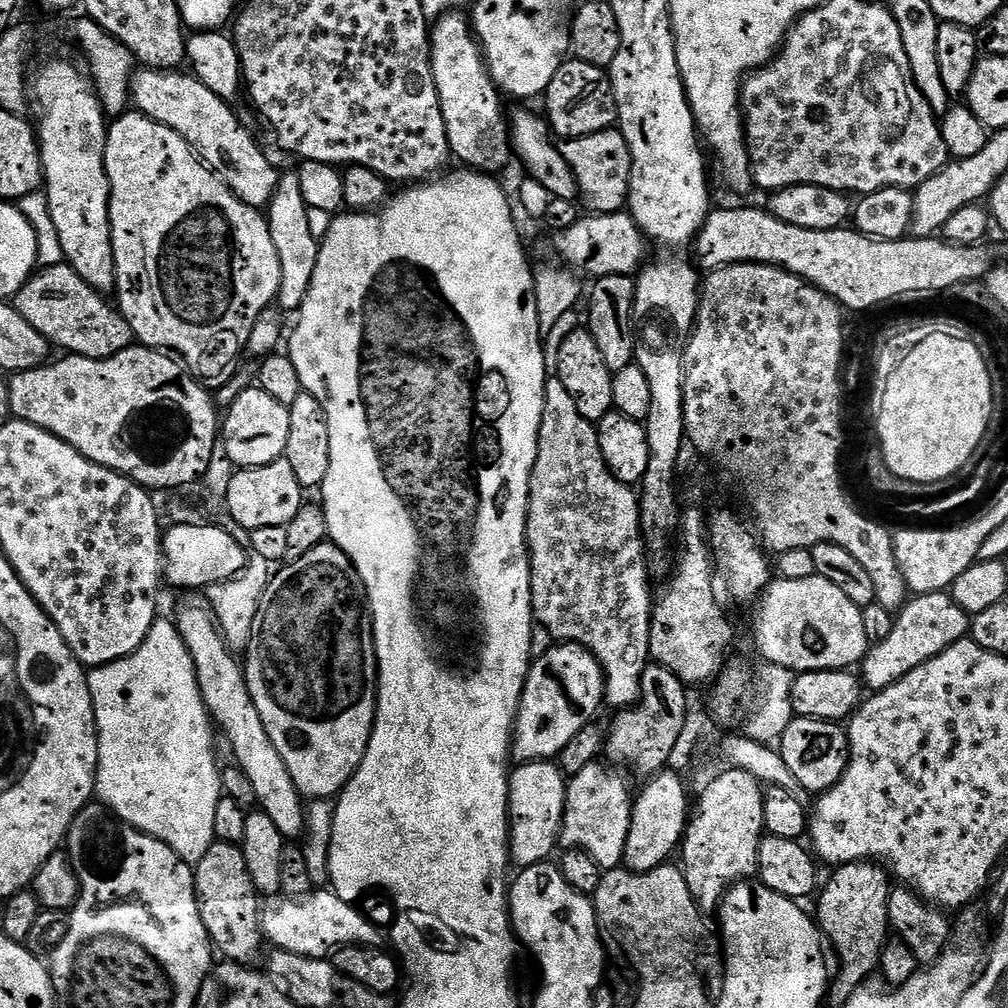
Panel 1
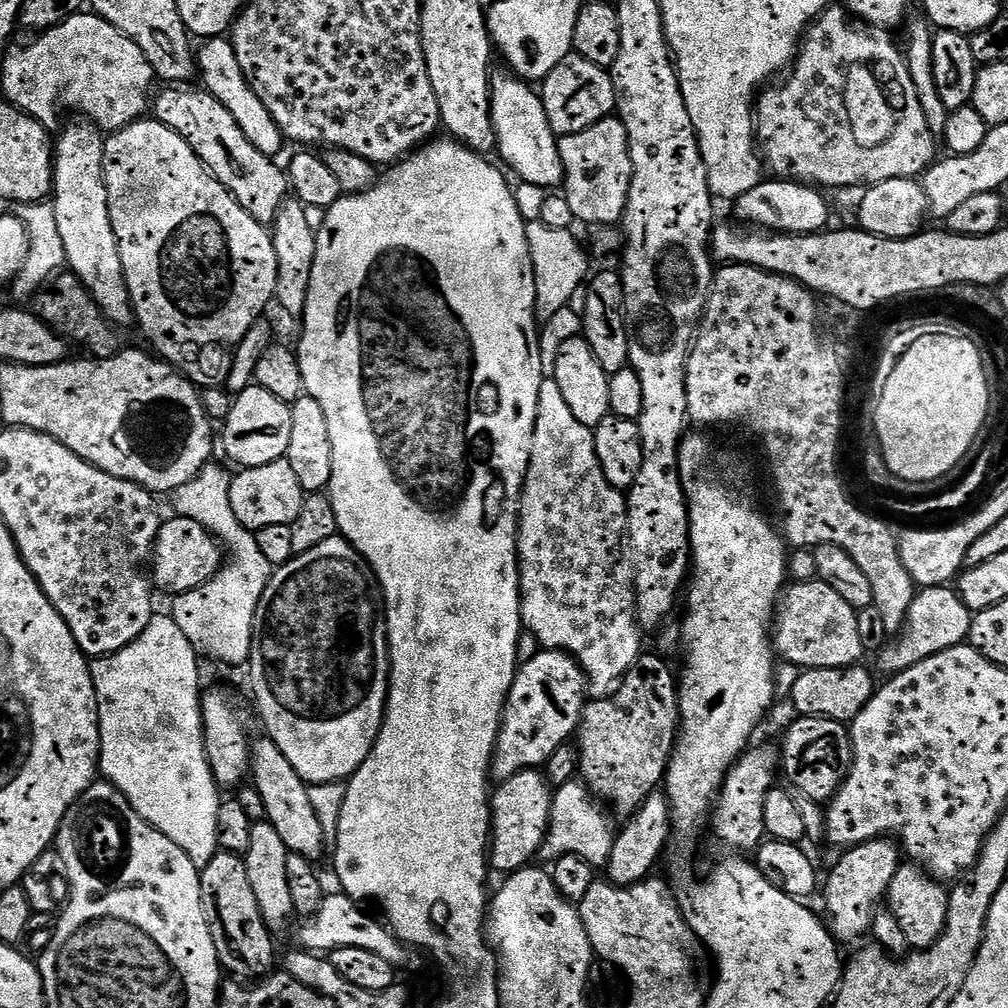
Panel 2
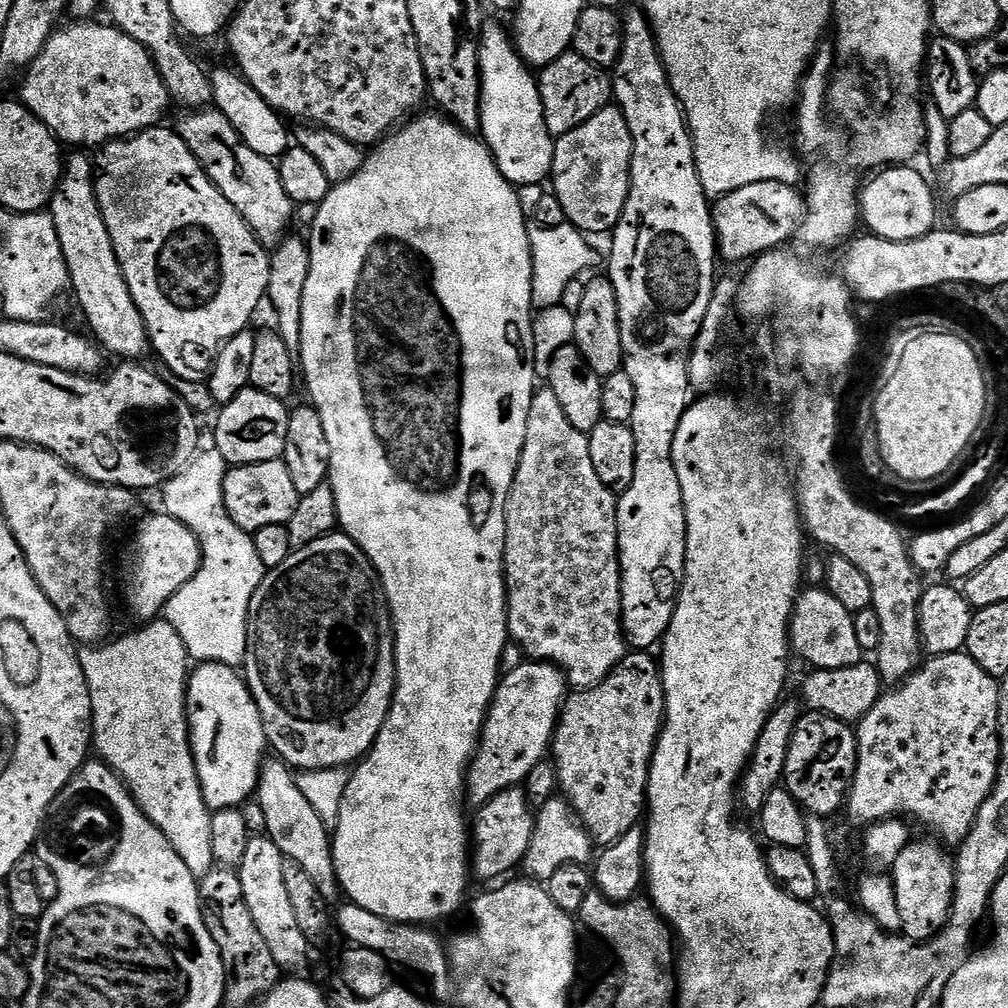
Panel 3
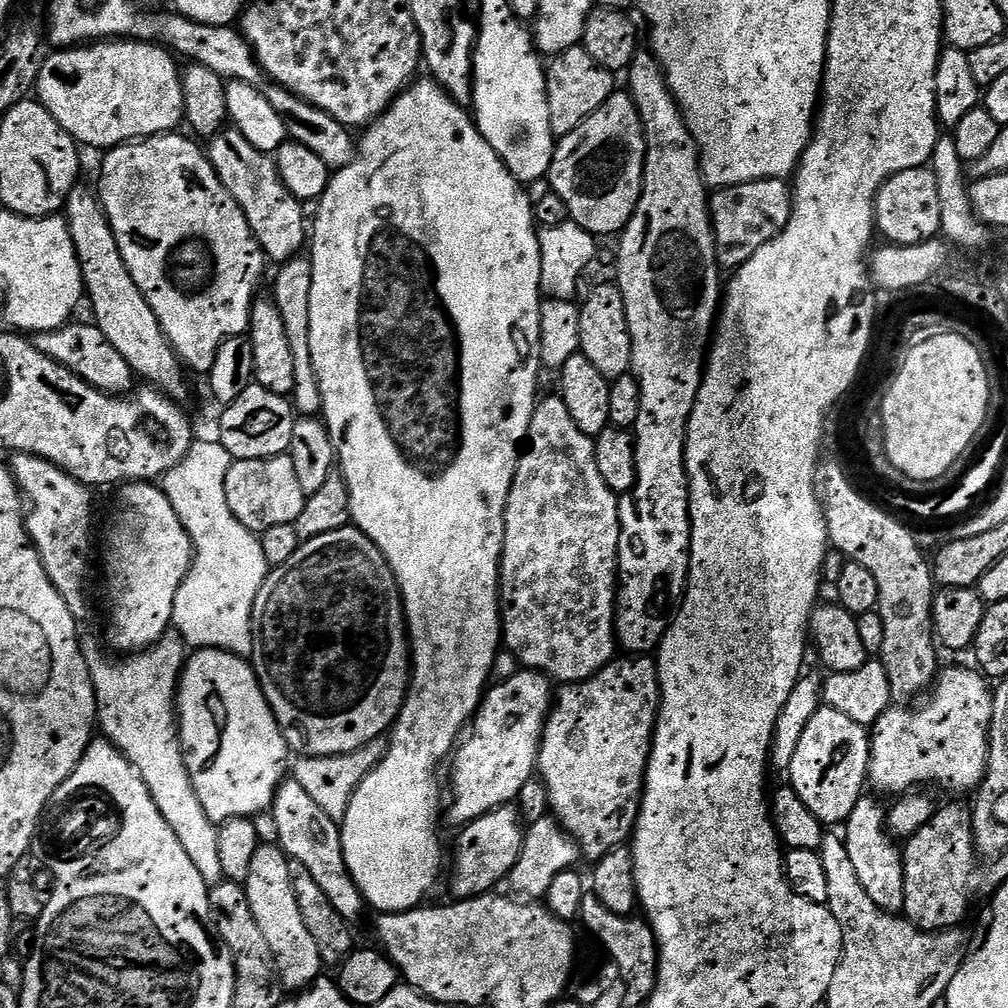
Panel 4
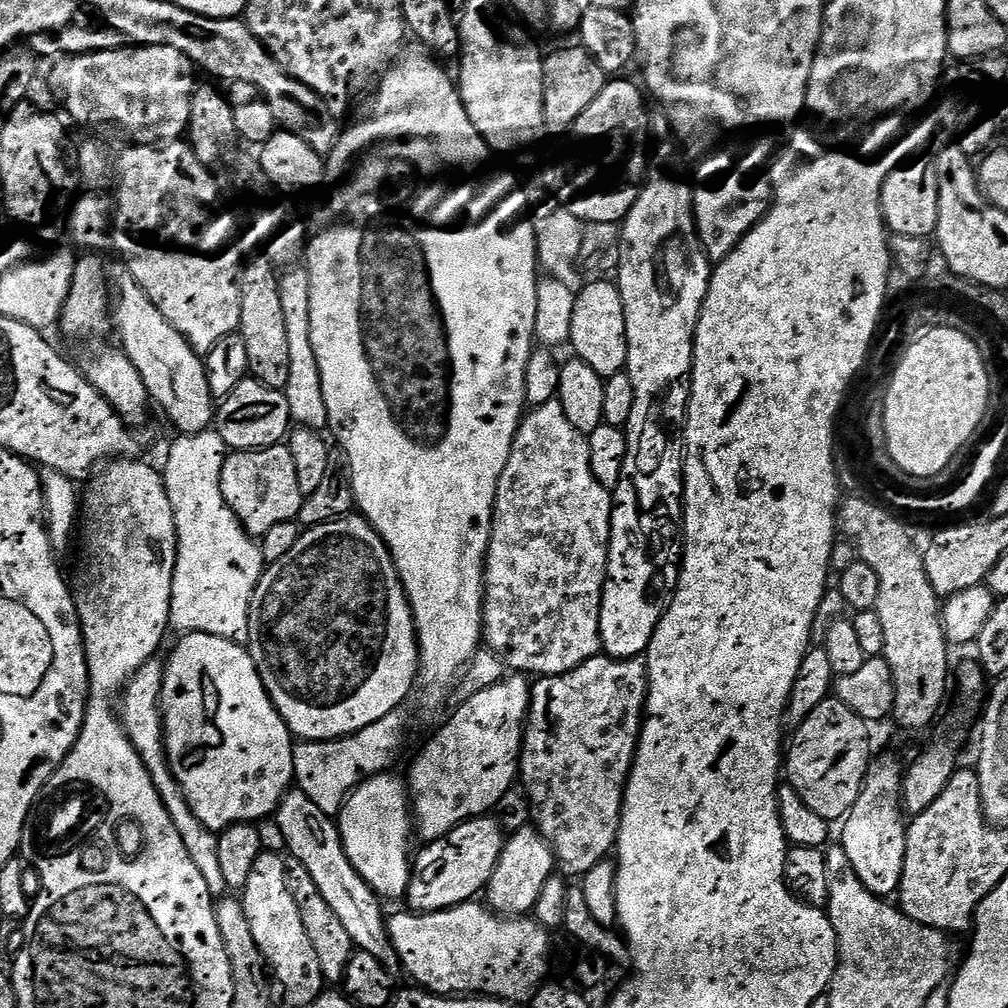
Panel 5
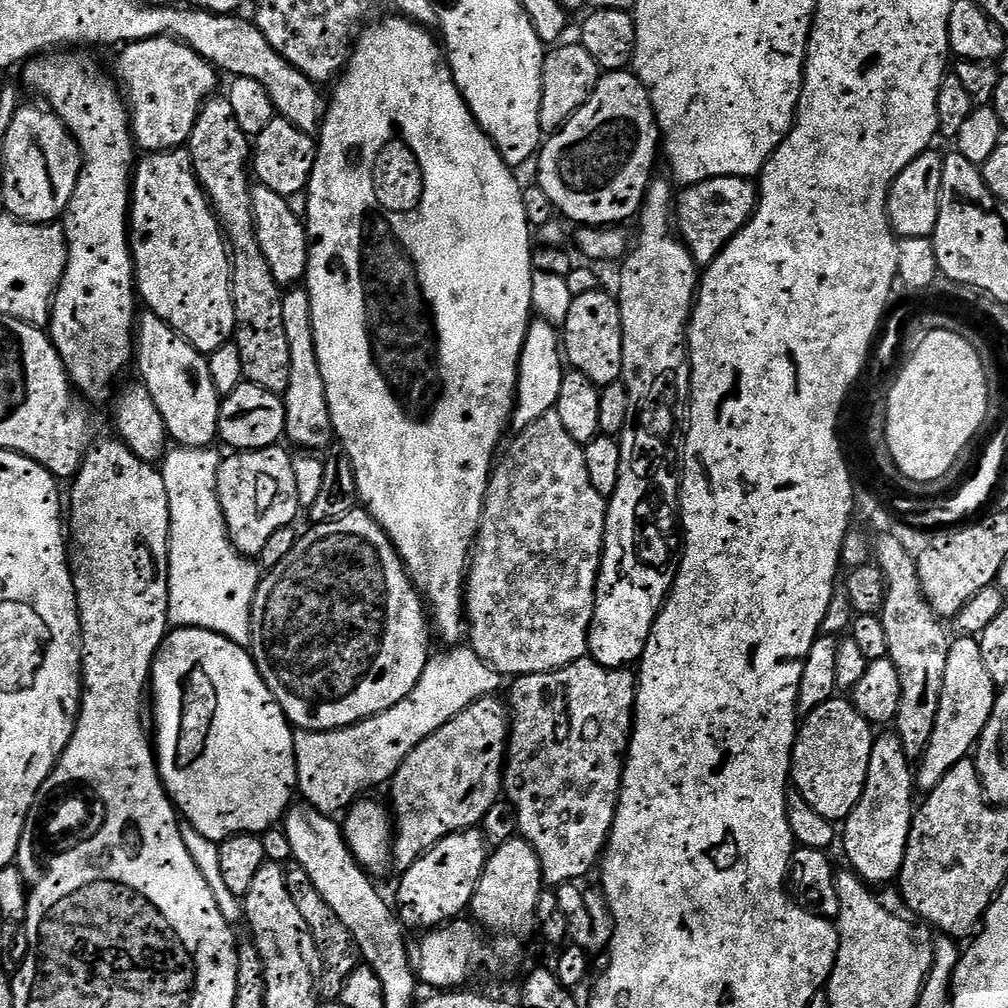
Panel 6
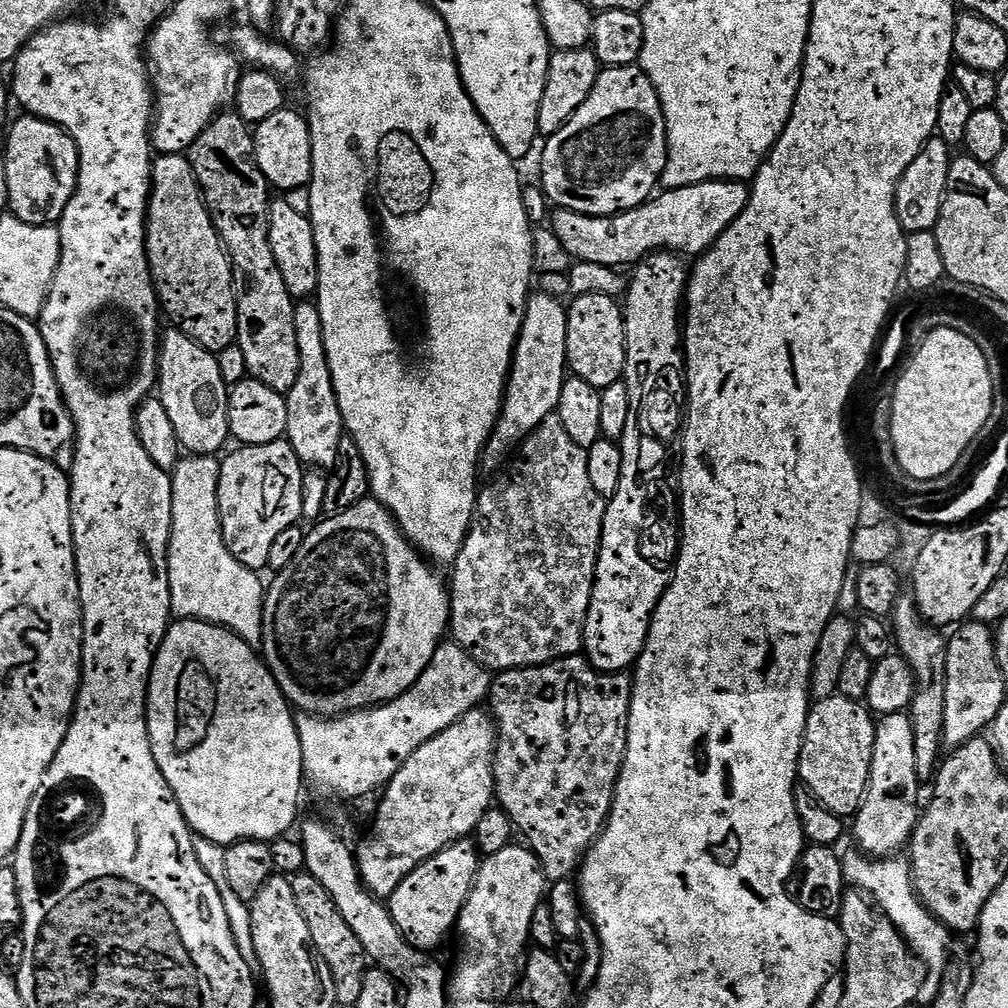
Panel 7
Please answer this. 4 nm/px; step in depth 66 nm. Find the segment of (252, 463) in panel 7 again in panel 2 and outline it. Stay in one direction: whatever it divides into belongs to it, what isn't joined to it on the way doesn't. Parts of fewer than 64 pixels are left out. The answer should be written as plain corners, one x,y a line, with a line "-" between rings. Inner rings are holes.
286,458
266,462
266,466
246,468
237,473
232,476
230,507
233,508
234,515
238,518
238,522
242,522
244,528
255,530
262,526
294,523
302,510
306,493

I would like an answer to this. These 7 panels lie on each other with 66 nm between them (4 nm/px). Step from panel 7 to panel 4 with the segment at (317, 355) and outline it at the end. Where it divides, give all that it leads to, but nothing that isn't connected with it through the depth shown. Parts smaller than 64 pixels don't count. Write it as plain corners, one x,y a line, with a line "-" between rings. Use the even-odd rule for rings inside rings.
307,255
293,256
283,261
272,284
271,299
276,301
286,326
286,338
290,338
290,350
294,354
294,390
290,397
295,411
304,418
316,418
322,412
322,390
318,386
318,374
310,358
310,286
312,285
312,261

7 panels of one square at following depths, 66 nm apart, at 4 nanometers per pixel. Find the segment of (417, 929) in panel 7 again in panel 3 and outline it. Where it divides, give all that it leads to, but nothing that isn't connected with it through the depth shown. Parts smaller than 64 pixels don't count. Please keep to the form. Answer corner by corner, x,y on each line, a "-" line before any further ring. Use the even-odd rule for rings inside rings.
517,786
502,790
493,800
483,805
479,812
480,821
474,824
474,872
484,880
499,881
509,875
507,872
511,868
519,869
524,863
524,855
536,825
534,808
527,791

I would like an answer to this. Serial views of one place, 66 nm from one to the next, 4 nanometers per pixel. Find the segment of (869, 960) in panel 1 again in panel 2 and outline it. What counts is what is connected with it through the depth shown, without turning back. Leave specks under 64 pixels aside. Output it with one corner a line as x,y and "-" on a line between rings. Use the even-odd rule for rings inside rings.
892,838
868,840
865,844
849,847
845,852
848,853
833,866
828,876
827,919
832,935
841,945
852,944
873,931
876,915
881,911
888,887
894,882
894,874
902,863
901,849

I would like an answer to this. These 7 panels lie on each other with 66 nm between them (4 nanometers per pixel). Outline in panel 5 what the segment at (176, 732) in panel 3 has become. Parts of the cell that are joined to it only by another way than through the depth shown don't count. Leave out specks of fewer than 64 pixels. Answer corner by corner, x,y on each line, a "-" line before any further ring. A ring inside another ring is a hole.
153,658
144,664
142,670
138,670
136,679
127,689
126,699
122,704
124,727
128,730
128,737
132,739
132,745
140,751
140,756
143,758
149,774
152,775
152,781
178,830
178,834
182,834
182,842
186,846
190,858
194,858
194,866
198,866
202,878
206,878
206,886
212,891
213,897
220,898
229,889
226,886
226,878
222,878
222,869
218,863
217,833
202,826
200,819
192,812
192,807
189,806
184,791
174,778
171,766
168,765
168,754
164,750
164,714
160,695
164,690
165,665
161,661
159,664
158,661
159,659

